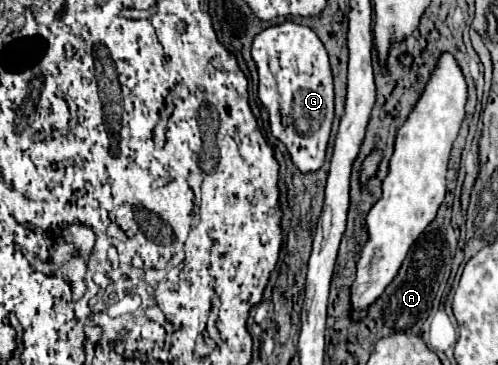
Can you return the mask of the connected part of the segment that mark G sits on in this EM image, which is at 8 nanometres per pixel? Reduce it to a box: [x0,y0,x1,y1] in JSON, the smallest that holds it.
[252,22,334,172]

